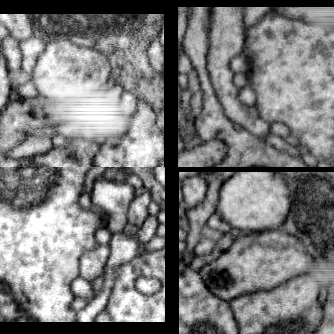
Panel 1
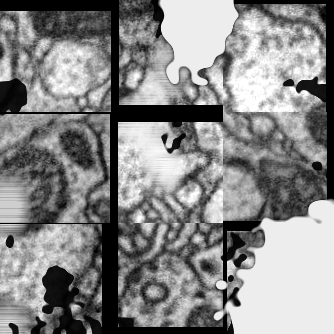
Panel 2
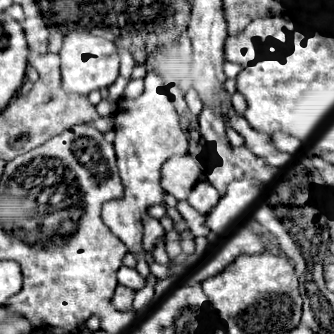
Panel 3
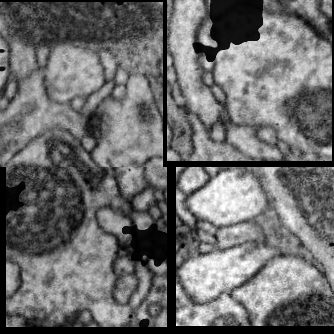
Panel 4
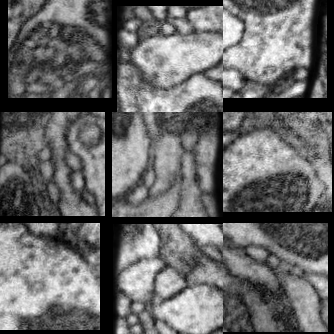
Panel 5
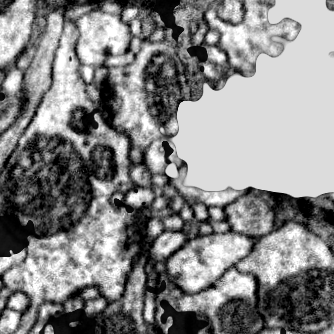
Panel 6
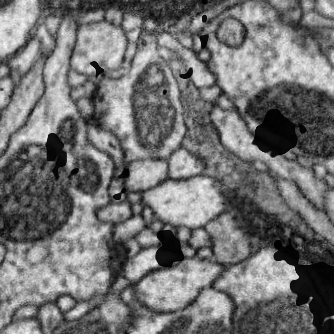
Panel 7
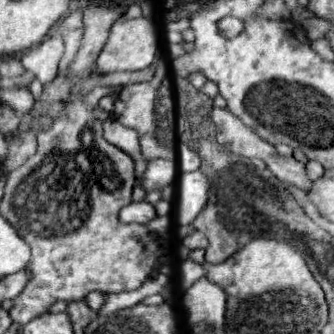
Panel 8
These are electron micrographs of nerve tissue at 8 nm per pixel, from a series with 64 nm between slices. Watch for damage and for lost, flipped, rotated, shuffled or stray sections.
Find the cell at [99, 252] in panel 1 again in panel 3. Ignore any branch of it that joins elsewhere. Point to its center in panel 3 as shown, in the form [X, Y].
[123, 299]

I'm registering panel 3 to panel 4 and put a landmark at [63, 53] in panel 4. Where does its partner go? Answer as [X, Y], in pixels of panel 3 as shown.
[81, 41]

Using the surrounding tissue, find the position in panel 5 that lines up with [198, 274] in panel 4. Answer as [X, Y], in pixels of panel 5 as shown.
[164, 54]

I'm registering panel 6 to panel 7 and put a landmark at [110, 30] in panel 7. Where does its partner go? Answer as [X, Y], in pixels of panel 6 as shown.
[111, 17]

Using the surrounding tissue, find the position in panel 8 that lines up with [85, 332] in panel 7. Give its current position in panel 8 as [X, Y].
[114, 330]

